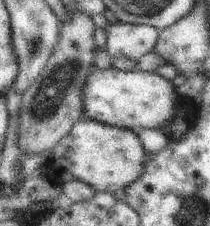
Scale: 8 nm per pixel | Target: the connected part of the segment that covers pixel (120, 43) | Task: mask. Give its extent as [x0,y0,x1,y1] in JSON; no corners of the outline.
[106,23,163,60]

